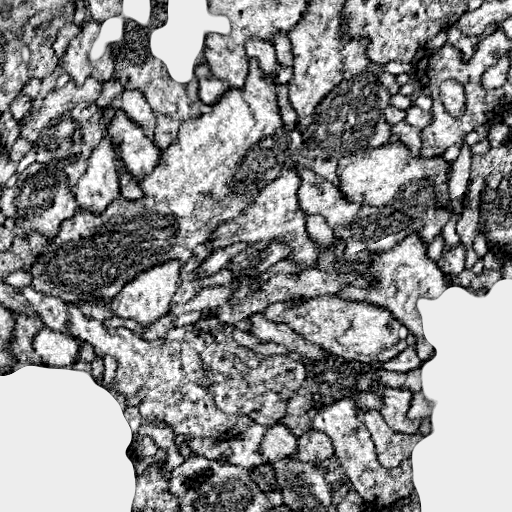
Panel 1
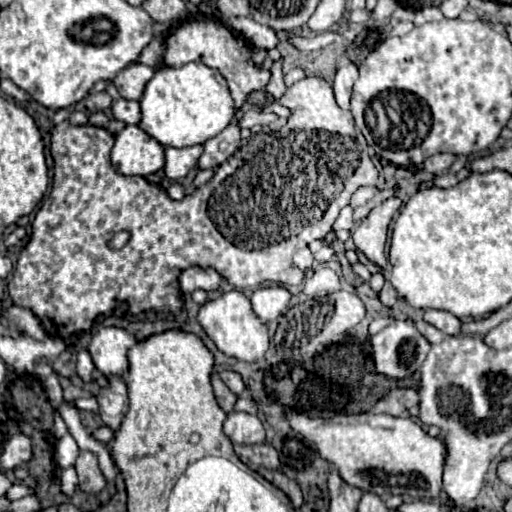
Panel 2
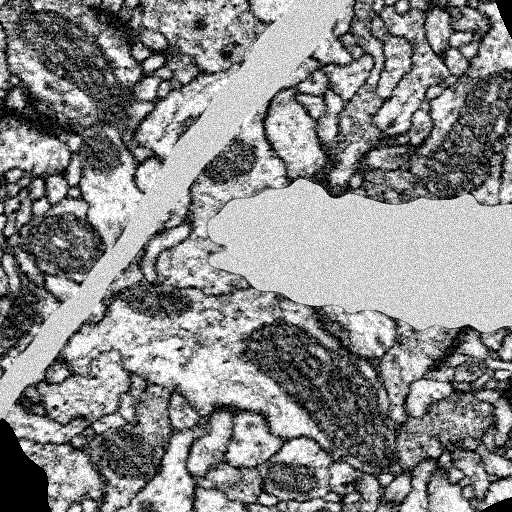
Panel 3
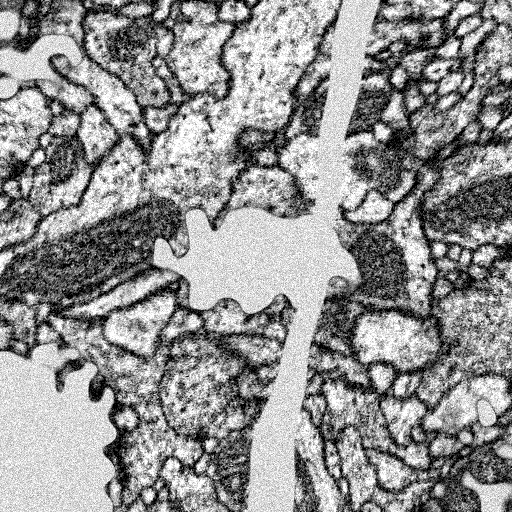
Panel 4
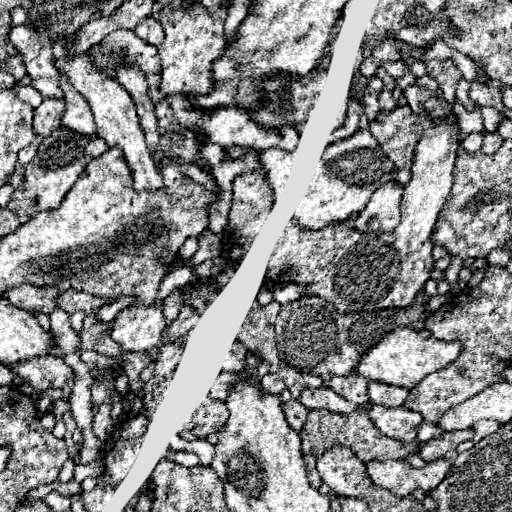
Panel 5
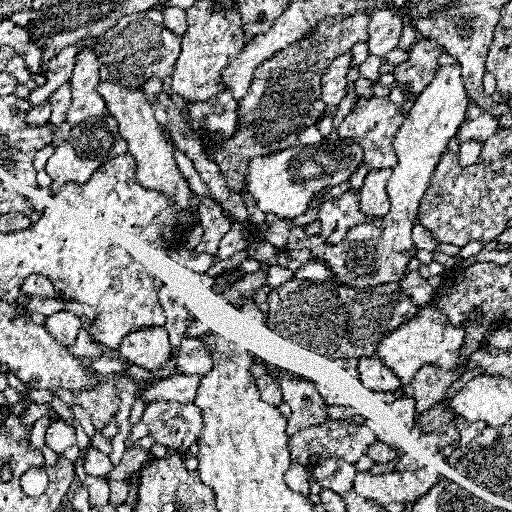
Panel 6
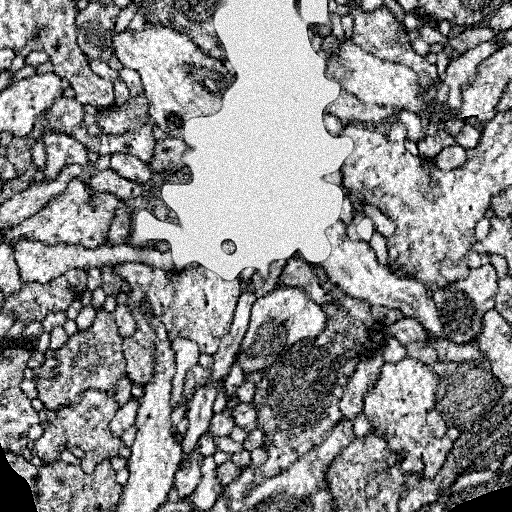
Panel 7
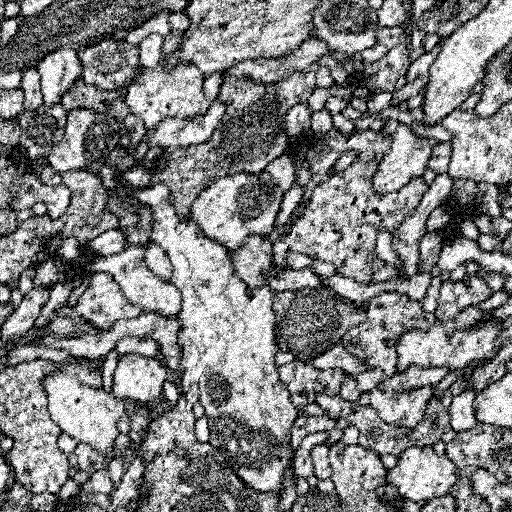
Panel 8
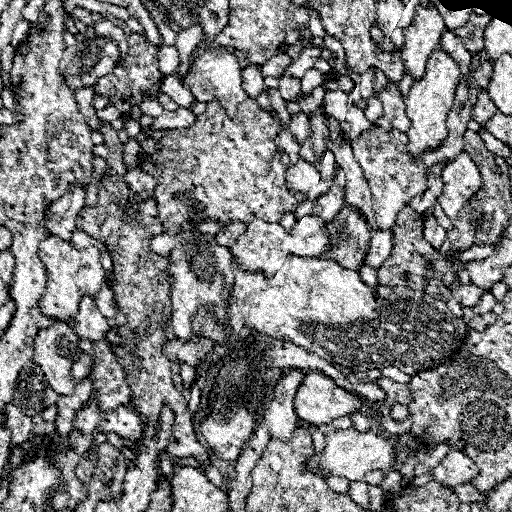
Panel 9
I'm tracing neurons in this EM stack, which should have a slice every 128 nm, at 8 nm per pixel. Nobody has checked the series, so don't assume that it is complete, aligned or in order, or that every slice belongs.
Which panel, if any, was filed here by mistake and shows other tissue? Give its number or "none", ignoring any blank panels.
2

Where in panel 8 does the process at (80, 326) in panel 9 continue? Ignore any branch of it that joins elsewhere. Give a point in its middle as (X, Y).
(174, 132)

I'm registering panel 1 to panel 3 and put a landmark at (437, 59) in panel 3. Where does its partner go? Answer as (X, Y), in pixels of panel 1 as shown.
(371, 490)

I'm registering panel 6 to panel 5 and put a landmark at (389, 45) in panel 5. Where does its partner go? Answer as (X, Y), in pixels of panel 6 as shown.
(384, 32)

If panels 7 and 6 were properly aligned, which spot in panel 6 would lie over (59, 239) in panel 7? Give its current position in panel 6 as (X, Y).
(452, 334)

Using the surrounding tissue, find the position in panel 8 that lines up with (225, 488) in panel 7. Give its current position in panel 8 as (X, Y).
(373, 56)

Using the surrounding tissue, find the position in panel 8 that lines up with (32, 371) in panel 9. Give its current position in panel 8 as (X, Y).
(61, 114)

